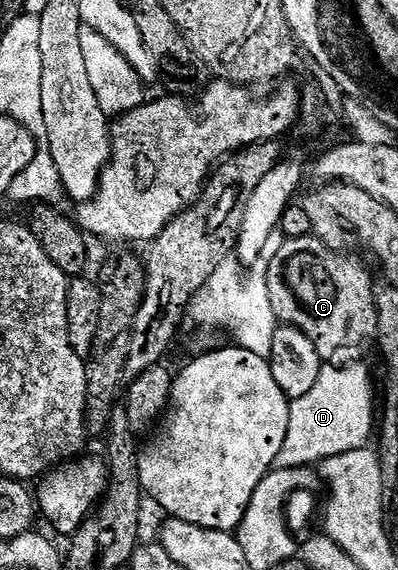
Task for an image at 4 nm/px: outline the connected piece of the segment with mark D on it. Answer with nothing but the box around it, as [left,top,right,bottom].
[271,361,375,471]

